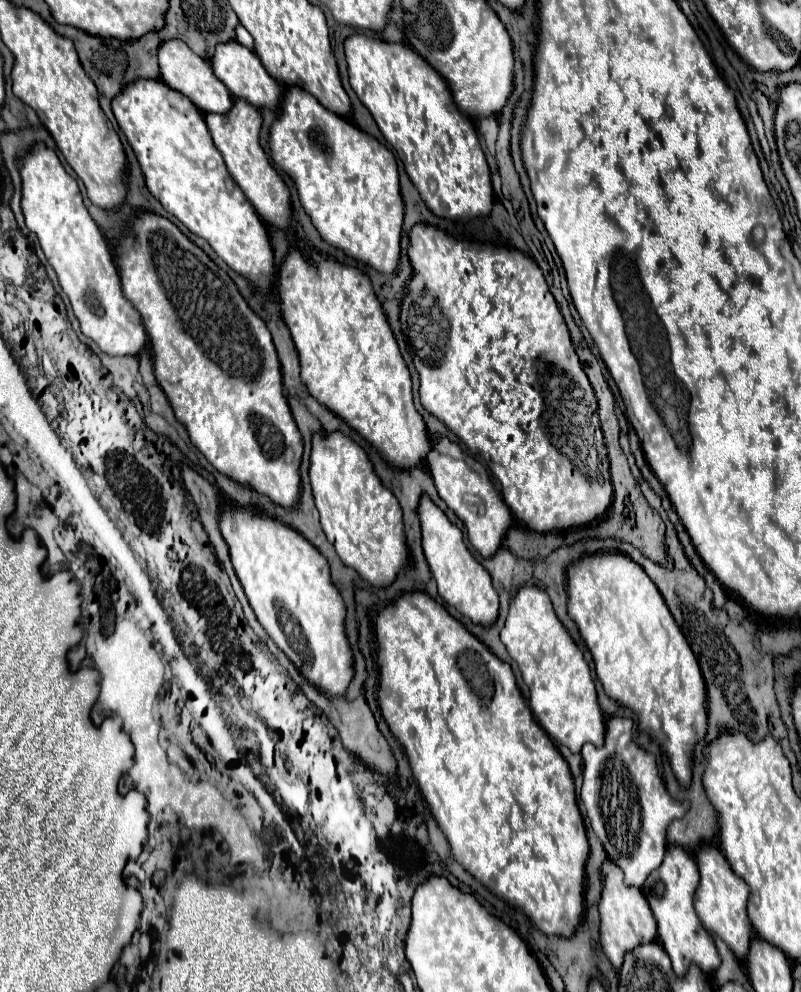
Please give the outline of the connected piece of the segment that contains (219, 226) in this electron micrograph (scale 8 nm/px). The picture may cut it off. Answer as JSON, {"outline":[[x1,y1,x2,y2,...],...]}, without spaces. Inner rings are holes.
{"outline":[[140,78,128,84,128,88,124,88,124,92,120,92,120,96,112,100,112,112,136,154,150,194,164,206,164,210,176,216,192,234,204,238,234,272,248,278,256,288,268,288,274,272,274,256,268,242,268,228,264,226,240,186,232,180,198,108,182,92,172,90,162,80]]}

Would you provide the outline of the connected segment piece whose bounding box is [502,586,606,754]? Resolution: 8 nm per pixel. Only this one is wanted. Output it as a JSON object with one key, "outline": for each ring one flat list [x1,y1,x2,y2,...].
{"outline":[[536,586,518,588,502,628,502,642,530,688,532,714,546,734,574,754,580,754,586,742,592,742,594,746,604,744,604,714,598,706,590,668,554,614,552,602,544,590]]}

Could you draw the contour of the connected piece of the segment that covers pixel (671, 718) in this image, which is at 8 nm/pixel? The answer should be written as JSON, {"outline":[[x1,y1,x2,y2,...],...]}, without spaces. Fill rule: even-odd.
{"outline":[[620,552,588,554,568,566,566,578,568,614,576,622,580,636,594,658,596,676,602,682,606,694,638,714,638,730,652,734,652,738,668,754,678,782,688,786,692,782,692,748,706,734,706,692,700,666,696,664,684,634,680,628,676,628,664,598,660,592,656,592,656,586,648,580,648,574,632,558]]}

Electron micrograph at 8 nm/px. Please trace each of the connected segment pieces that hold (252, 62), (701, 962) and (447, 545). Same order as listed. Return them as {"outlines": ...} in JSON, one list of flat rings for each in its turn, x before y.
{"outlines":[[[236,40,226,42,226,44,218,44,216,52,210,60,210,66,216,74,216,78,230,90,232,96,242,98,246,102,250,102,256,108,270,108,276,110,280,106,282,100,282,86,266,72,266,68,262,66,262,62,258,60,258,56,248,50,246,46,238,44]],[[670,846,666,852,666,858,664,858,664,864,652,874,650,880,652,882,650,882,650,890,646,892,646,900,652,908,652,914,658,924,658,938,672,960,676,976,684,976,690,964,700,966,708,974,714,972,714,968,718,964,716,946,712,944,710,934,700,924,700,920,694,912,694,906,692,906,694,890,700,882,698,866,692,860,692,856,686,854,682,846]],[[422,494,418,504,418,518,420,518,420,530,422,530,422,548,428,560,428,566,434,574,434,580,438,584,438,594,446,604,450,604,460,614,468,616,474,624,490,626,494,624,498,616,498,594,492,586,490,574,474,560,470,550,464,544,464,536,454,526,446,514,430,500,428,494]]]}

